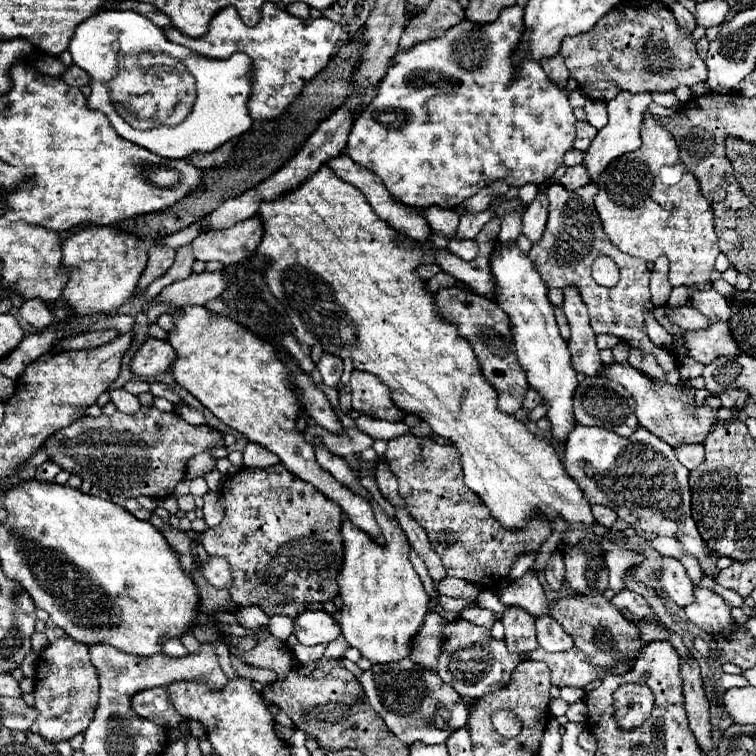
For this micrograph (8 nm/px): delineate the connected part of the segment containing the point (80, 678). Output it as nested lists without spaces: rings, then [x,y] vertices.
[[[65,636],[51,642],[39,654],[35,674],[35,708],[39,712],[39,734],[51,744],[71,740],[85,732],[97,708],[97,672],[93,672],[93,664],[89,664],[87,646],[75,644],[75,640]]]

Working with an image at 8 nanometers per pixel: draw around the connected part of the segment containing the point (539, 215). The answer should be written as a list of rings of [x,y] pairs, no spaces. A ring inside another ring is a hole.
[[[555,180],[543,184],[543,188],[539,188],[535,200],[529,204],[529,208],[523,214],[523,234],[535,244],[537,240],[541,240],[543,230],[545,230],[545,222],[547,222],[547,188],[553,184]]]

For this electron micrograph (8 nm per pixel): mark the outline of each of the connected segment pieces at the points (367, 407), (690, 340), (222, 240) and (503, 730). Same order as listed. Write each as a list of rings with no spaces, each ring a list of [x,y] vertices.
[[[353,370],[351,396],[353,396],[351,402],[353,410],[357,410],[359,414],[367,414],[377,420],[389,420],[389,422],[397,422],[405,416],[405,412],[393,408],[393,402],[389,402],[389,388],[385,388],[369,372]]]
[[[717,320],[711,328],[707,330],[697,330],[697,332],[685,332],[683,334],[689,346],[689,356],[701,364],[709,364],[713,356],[737,356],[741,354],[729,322]]]
[[[259,216],[239,222],[229,230],[209,230],[197,236],[191,246],[195,258],[201,262],[219,260],[225,266],[249,258],[263,238],[263,224]]]
[[[497,710],[497,712],[493,712],[491,722],[493,722],[495,730],[505,738],[509,738],[509,732],[521,732],[521,720],[513,712]]]

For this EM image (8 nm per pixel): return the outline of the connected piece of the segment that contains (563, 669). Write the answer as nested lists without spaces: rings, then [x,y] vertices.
[[[537,648],[535,652],[529,654],[531,660],[541,660],[545,664],[549,664],[551,668],[551,684],[557,688],[563,686],[579,686],[583,688],[585,684],[603,678],[607,672],[611,674],[625,674],[631,664],[617,664],[613,668],[591,668],[591,664],[581,658],[581,652],[573,650],[573,652],[545,652],[543,648]]]

